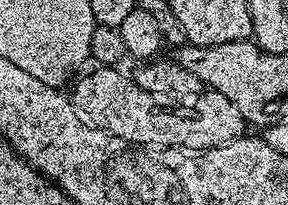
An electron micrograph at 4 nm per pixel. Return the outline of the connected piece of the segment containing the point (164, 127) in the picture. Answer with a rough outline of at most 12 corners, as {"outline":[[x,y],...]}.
{"outline":[[115,67],[75,85],[75,112],[135,145],[202,151],[244,136],[225,95],[157,103]]}

